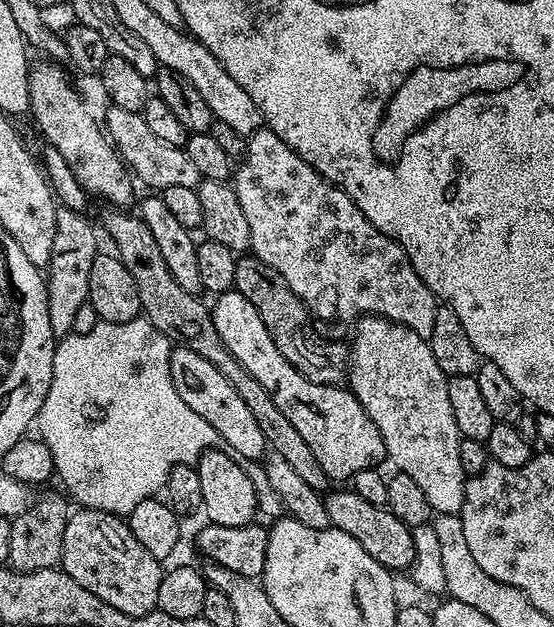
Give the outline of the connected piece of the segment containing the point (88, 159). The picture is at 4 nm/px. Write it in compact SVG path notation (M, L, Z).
M41 59L29 71L29 113L37 124L37 129L46 138L48 144L54 145L67 159L67 167L71 167L71 175L79 179L86 194L94 198L102 197L110 201L113 207L129 207L133 201L134 178L126 164L109 140L102 122L93 118L85 101L69 86L69 77L60 69L60 64L49 59Z

